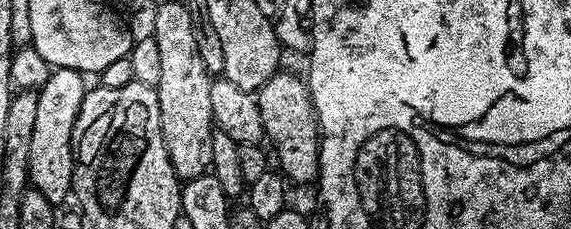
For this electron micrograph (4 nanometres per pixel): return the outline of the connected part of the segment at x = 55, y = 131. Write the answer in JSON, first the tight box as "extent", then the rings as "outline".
{"extent":[29,68,87,207],"outline":[[[54,68],[47,83],[38,92],[39,107],[35,118],[35,132],[31,138],[29,184],[43,191],[54,207],[60,206],[73,187],[73,132],[79,107],[87,92],[86,78],[74,69]]]}

